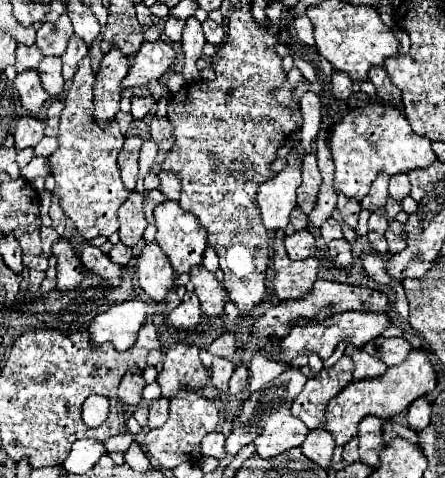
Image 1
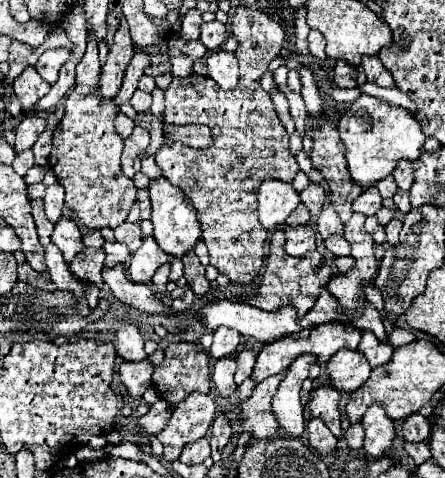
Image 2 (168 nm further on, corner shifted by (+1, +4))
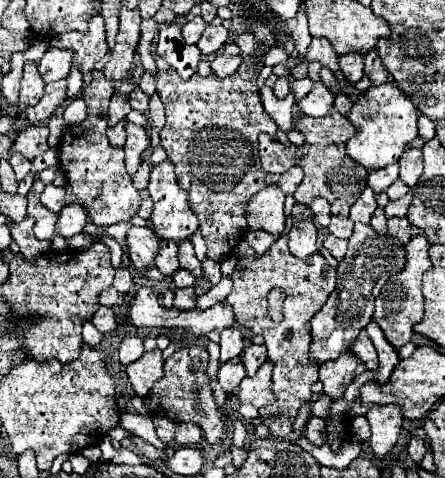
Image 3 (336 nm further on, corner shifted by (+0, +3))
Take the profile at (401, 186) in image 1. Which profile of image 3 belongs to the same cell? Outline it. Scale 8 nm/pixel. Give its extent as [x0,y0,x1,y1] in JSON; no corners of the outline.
[398,148,422,186]

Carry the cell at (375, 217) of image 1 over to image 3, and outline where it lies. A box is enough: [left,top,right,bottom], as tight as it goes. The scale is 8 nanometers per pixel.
[384,194,412,218]

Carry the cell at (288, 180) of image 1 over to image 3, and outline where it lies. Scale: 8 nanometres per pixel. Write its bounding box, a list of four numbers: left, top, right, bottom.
[246,186,286,236]

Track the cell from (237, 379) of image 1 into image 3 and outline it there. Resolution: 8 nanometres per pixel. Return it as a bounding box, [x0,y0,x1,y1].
[242,344,268,376]

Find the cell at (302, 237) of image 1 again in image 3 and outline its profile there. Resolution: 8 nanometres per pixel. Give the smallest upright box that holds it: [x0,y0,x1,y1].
[288,220,318,258]

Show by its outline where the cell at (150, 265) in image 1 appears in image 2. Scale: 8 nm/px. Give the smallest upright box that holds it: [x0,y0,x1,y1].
[129,235,169,283]

